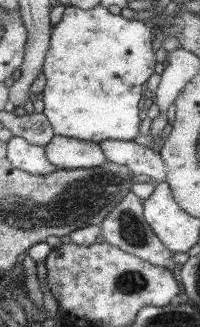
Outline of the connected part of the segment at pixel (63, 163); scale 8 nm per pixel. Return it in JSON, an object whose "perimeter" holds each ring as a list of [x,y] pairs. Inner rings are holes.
{"perimeter":[[[55,135],[46,151],[50,162],[58,169],[90,169],[109,160],[99,143],[62,135]]]}

